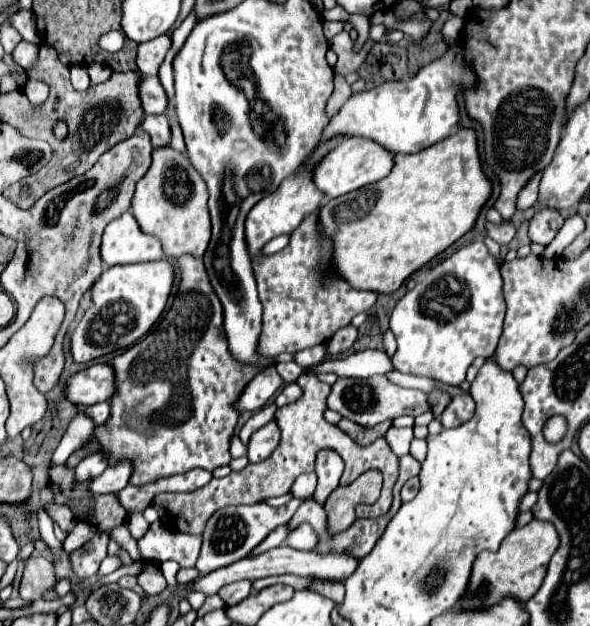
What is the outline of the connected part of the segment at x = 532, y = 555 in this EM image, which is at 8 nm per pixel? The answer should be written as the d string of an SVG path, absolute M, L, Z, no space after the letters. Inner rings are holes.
M532 520L530 524L514 530L506 540L502 542L502 548L494 552L482 552L478 560L474 562L474 572L470 576L470 588L466 596L460 600L460 608L490 608L502 600L502 596L514 596L520 602L530 600L538 588L542 586L550 558L558 550L558 532L554 524L544 520Z

